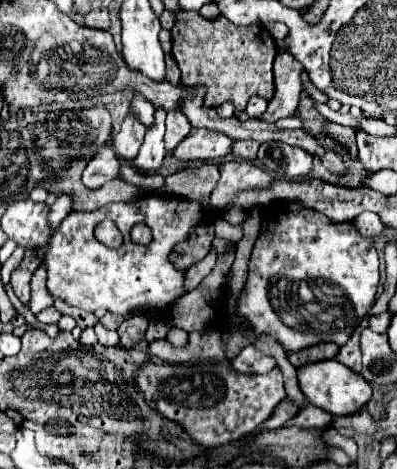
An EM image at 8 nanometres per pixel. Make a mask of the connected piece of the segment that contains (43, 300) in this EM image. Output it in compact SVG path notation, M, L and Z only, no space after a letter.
M39 267L31 279L31 299L25 305L25 309L29 309L33 315L37 315L39 311L43 311L45 307L53 305L53 297L45 287L45 269Z

